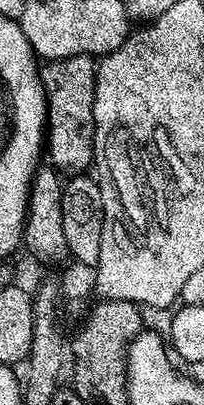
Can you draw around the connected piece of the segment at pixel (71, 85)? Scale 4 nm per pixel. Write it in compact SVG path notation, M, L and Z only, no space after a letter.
M84 54L46 61L39 70L41 87L45 89L47 158L53 169L65 176L84 175L95 162L93 92L97 68L98 63L90 55Z

